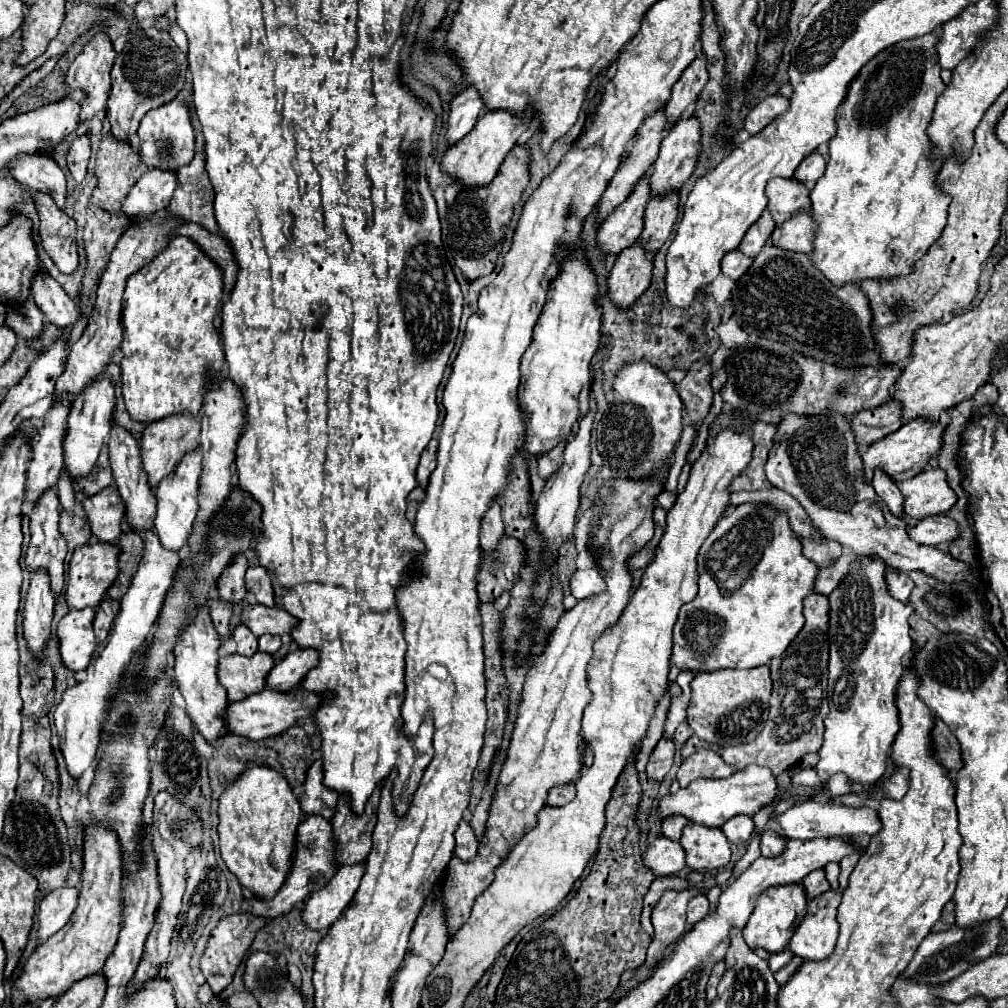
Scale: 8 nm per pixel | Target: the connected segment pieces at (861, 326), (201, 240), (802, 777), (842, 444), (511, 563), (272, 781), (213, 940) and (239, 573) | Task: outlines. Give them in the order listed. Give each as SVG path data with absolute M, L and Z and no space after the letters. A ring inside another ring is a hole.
M764 210L762 216L748 228L748 234L744 234L738 250L732 250L722 258L722 274L732 280L740 278L732 290L734 316L740 328L748 334L762 334L768 340L784 342L800 354L808 354L810 358L820 358L822 362L842 368L880 362L870 332L872 316L868 312L868 300L860 294L860 286L836 288L812 266L806 254L788 254L786 250L768 246L766 240L774 228L776 224L772 222L772 216Z
M182 224L172 230L172 236L190 238L192 242L196 242L200 246L200 250L204 250L204 254L214 264L218 264L218 268L222 270L224 298L226 298L232 292L234 280L236 280L236 262L232 262L232 250L228 250L228 244L224 244L224 238L220 238L218 234L210 234L208 230L204 230L202 226L196 226L196 224Z
M802 768L792 776L792 784L796 786L810 786L810 788L818 788L820 786L820 778L816 776L814 768Z
M824 414L824 418L804 418L804 416L788 416L778 424L778 434L774 446L766 460L766 476L768 482L790 496L794 496L800 506L806 510L812 526L822 534L822 538L830 538L840 542L844 548L850 548L858 556L880 556L888 566L898 568L902 572L918 570L940 582L968 582L968 586L976 586L976 578L972 576L972 568L966 562L952 558L948 552L940 548L920 546L908 536L906 524L898 518L904 514L904 498L898 486L884 474L876 474L870 484L862 480L862 462L852 438L852 430L848 430L852 418L844 418L842 414ZM870 500L872 504L880 504L886 524L882 528L874 524L860 524L852 516L852 506Z
M502 536L498 548L490 552L482 552L480 572L478 572L478 600L490 602L500 594L514 588L518 580L518 572L524 564L526 550L516 538Z
M256 766L244 770L218 798L218 836L220 854L228 870L240 880L244 888L262 898L280 890L288 876L288 862L292 862L296 826L300 824L300 804L292 794L288 782L272 768Z
M238 912L238 914L220 918L220 922L212 930L208 946L200 958L200 970L206 978L206 984L214 990L214 994L220 994L232 982L232 976L234 976L236 968L240 966L246 950L250 948L254 936L256 936L256 928L260 928L260 926L264 926L264 918L254 916L254 914L240 914Z
M236 554L232 558L232 562L228 564L228 568L220 574L218 578L218 598L226 604L234 604L234 602L242 602L242 598L246 596L244 590L244 572L248 568L248 560L244 554Z

